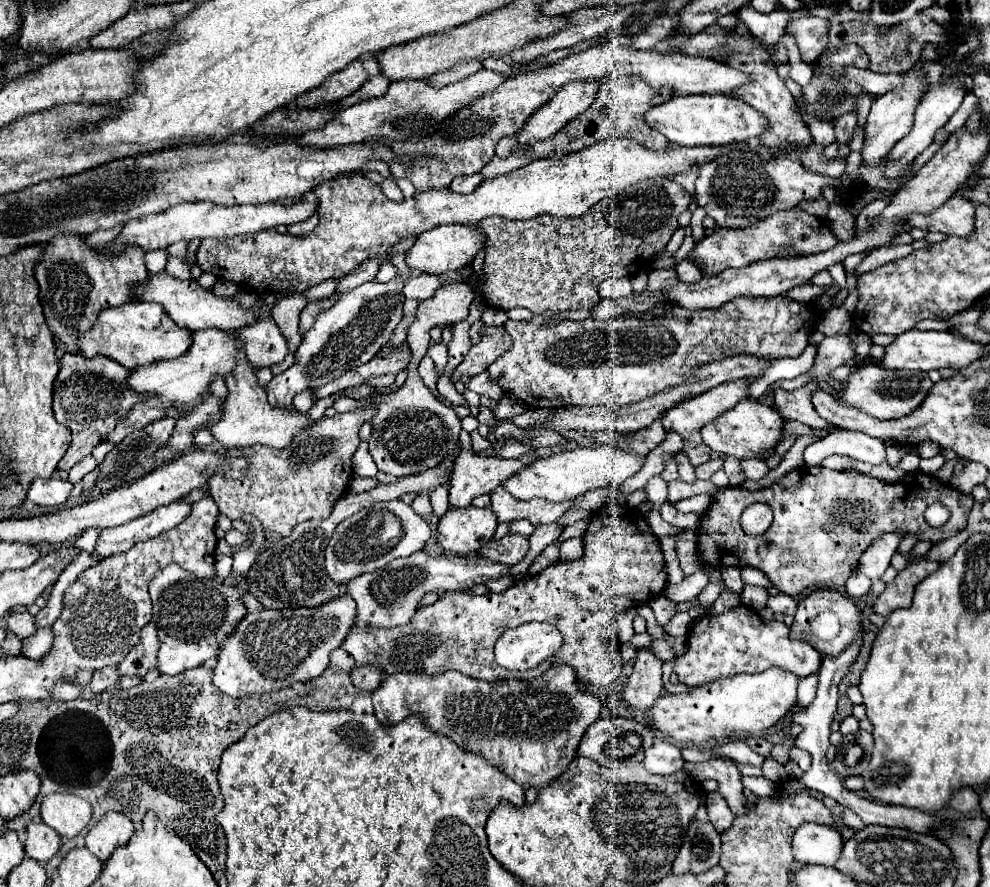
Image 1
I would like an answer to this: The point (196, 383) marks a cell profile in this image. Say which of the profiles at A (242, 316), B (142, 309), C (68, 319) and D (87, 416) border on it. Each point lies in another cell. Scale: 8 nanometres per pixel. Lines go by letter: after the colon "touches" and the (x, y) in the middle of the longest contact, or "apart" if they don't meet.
A: touches (213, 328)
B: touches (166, 359)
C: apart
D: touches (133, 390)

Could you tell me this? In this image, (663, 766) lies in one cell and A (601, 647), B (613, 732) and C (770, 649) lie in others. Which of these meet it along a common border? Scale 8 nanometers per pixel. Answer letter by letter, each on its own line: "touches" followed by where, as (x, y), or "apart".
A: apart
B: touches (648, 747)
C: apart

